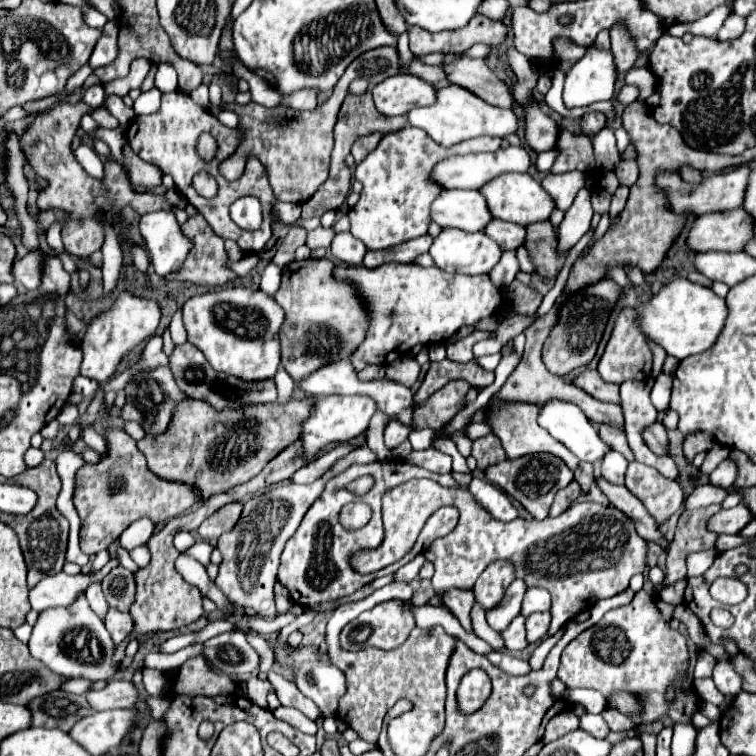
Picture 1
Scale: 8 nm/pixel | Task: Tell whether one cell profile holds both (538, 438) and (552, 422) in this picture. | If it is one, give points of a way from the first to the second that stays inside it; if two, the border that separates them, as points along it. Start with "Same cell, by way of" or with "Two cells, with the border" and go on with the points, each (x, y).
Two cells, with the border (540, 406), (538, 415), (540, 427), (543, 427), (554, 439), (563, 443), (577, 457), (579, 462)

